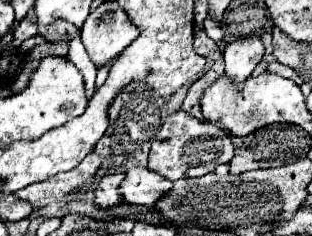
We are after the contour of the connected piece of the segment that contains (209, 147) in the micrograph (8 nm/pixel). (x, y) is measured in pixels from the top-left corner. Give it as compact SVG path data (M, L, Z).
M179 110L165 120L165 124L159 130L159 136L151 144L149 170L161 174L167 180L197 178L213 172L215 166L219 164L227 164L233 158L233 154L235 154L235 148L225 130L217 128L211 122L197 120L195 116Z

